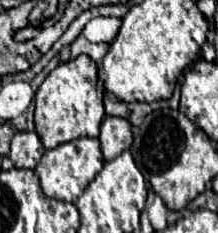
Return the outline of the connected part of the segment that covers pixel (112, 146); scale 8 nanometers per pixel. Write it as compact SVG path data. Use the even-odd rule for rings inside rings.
M105 117L101 123L101 151L105 161L115 159L121 151L131 147L133 133L131 133L131 123L121 117Z

